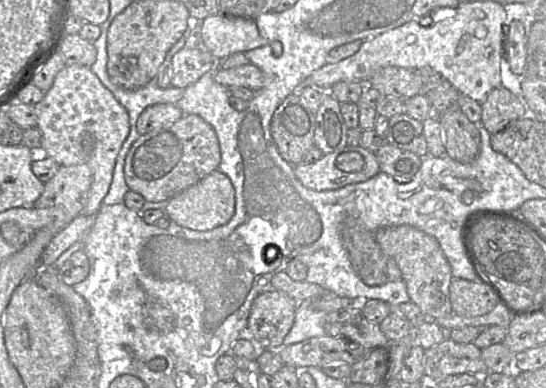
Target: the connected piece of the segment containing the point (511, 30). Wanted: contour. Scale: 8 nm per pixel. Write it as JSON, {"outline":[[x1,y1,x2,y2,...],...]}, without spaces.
{"outline":[[512,20,503,26,503,33,504,61,513,73,525,75,528,36,524,23]]}

